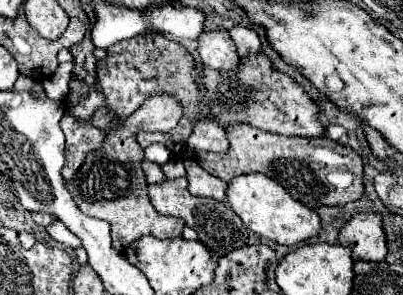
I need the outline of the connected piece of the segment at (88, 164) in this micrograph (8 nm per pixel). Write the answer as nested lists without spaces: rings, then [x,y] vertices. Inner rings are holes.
[[[166,94],[152,96],[140,106],[138,112],[134,112],[134,116],[124,120],[122,130],[106,134],[102,150],[90,152],[90,156],[86,156],[78,174],[66,182],[70,188],[70,194],[74,196],[74,202],[86,216],[94,216],[110,222],[114,248],[118,250],[124,250],[126,244],[140,240],[144,234],[150,234],[156,238],[182,236],[182,230],[186,226],[184,220],[174,216],[162,216],[150,204],[148,190],[146,190],[148,184],[140,168],[140,162],[144,160],[144,150],[136,144],[136,132],[140,128],[162,128],[162,132],[170,132],[178,124],[180,116],[182,116],[182,108],[174,98]]]

